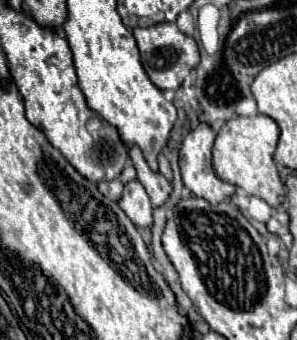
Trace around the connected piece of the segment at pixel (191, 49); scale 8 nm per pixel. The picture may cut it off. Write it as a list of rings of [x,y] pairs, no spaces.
[[[158,23],[152,27],[138,27],[132,31],[136,45],[140,49],[140,59],[142,59],[142,67],[148,73],[150,81],[166,91],[166,89],[178,89],[184,79],[190,75],[190,71],[200,63],[200,53],[198,53],[198,45],[192,37],[184,35],[176,23]]]

